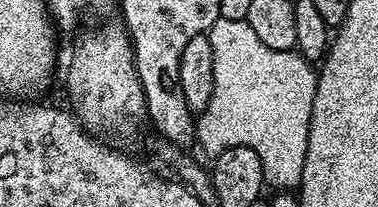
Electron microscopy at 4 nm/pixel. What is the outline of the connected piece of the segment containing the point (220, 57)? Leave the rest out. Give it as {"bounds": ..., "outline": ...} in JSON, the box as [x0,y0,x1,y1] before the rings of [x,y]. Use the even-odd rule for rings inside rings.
{"bounds":[197,19,317,189],"outline":[[[246,19],[216,21],[206,34],[213,45],[213,97],[209,105],[197,115],[197,143],[211,157],[230,147],[248,147],[261,157],[263,178],[268,188],[295,189],[301,181],[305,165],[305,149],[309,145],[309,125],[313,113],[313,97],[317,89],[317,71],[298,50],[269,49],[253,33]]]}

